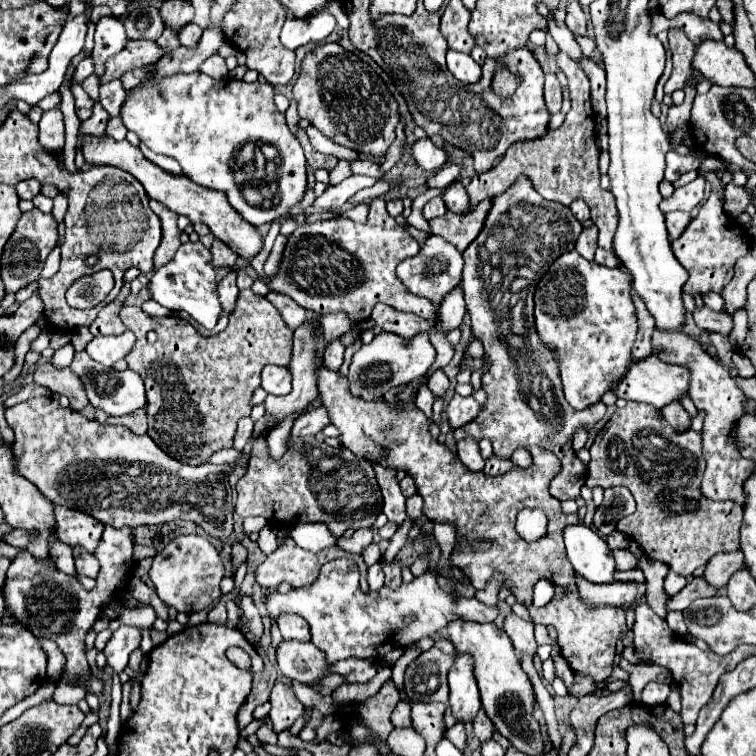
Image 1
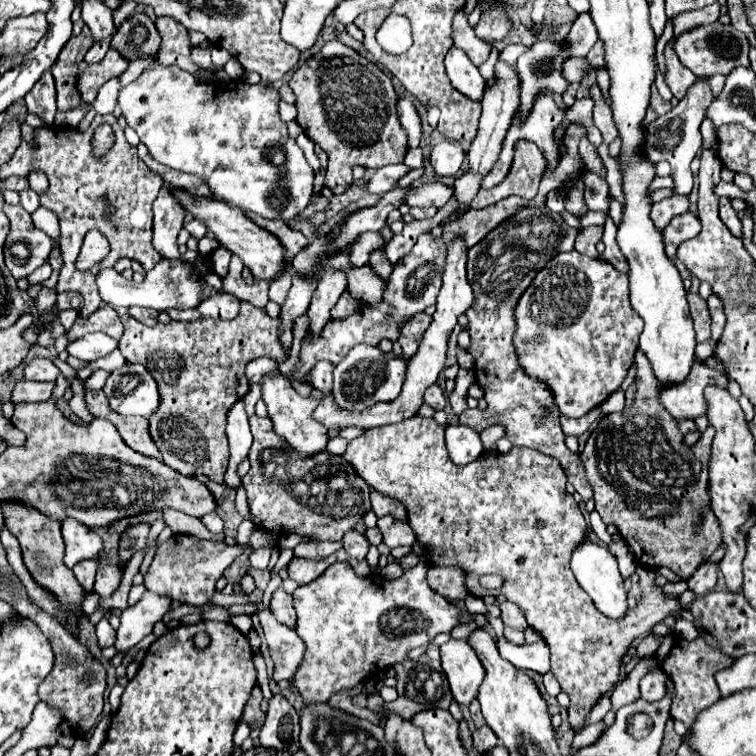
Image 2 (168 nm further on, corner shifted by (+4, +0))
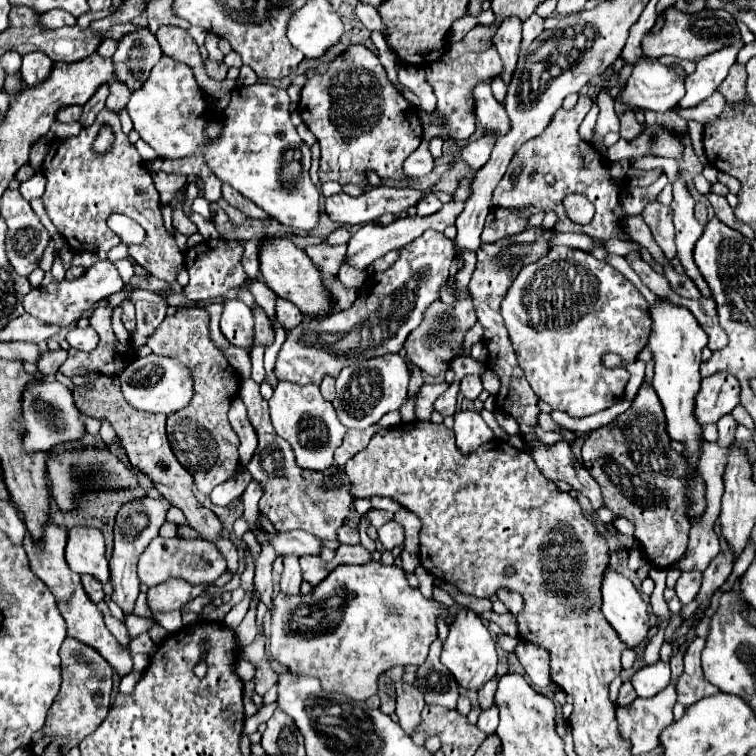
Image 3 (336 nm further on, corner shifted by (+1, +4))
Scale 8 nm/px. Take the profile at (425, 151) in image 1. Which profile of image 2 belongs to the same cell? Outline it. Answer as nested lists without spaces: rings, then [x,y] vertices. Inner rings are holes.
[[[443,140],[437,146],[433,146],[431,154],[429,154],[429,162],[433,166],[433,170],[439,176],[453,176],[459,172],[461,162],[465,158],[465,150],[459,142],[451,142],[451,140]]]

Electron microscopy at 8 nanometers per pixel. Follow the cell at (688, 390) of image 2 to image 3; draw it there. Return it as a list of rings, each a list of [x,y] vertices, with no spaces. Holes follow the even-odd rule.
[[[718,372],[702,380],[702,388],[696,396],[696,416],[700,424],[714,424],[722,416],[730,414],[738,404],[740,384],[728,372]]]

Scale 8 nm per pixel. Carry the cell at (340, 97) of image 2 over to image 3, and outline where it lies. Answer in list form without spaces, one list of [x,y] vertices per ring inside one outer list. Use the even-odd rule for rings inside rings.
[[[350,46],[342,56],[330,62],[326,74],[316,74],[308,70],[308,82],[300,94],[300,116],[310,132],[318,138],[322,148],[320,158],[320,180],[336,180],[338,184],[368,184],[366,174],[374,170],[380,178],[402,180],[404,160],[420,146],[422,142],[422,122],[418,108],[410,104],[388,80],[384,66],[378,56],[364,46]]]

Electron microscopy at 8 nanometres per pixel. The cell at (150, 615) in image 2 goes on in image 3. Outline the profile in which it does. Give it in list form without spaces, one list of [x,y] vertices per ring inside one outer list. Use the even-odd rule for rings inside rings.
[[[170,578],[158,586],[152,586],[148,590],[148,606],[154,612],[170,612],[170,610],[182,610],[182,606],[198,596],[208,588],[208,584],[192,586],[182,578]]]

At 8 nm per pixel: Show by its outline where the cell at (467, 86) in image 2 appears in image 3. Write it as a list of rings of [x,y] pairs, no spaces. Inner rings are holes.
[[[478,84],[474,88],[476,98],[476,118],[482,130],[494,132],[496,136],[504,136],[510,130],[510,118],[504,106],[492,96],[490,84]]]

